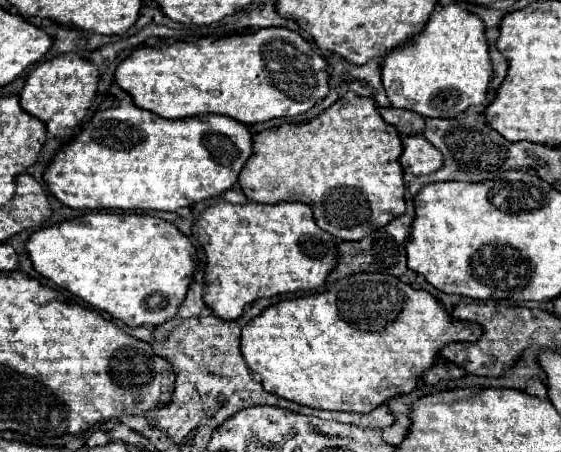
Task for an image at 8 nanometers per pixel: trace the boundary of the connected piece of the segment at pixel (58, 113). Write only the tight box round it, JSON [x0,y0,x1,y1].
[19,52,99,138]

